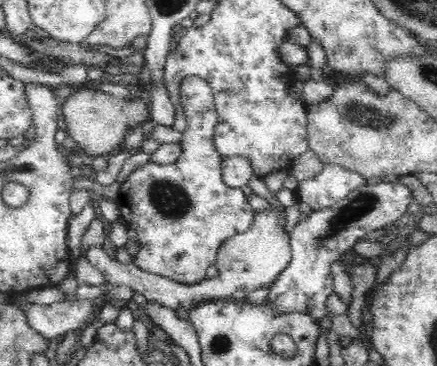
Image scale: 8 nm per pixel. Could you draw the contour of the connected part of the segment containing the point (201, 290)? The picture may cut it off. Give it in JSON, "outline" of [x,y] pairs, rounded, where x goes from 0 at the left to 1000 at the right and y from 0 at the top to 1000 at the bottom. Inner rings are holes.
{"outline":[[[622,552],[613,571],[586,579],[574,626],[561,637],[533,642],[501,680],[492,713],[499,749],[483,762],[462,762],[449,776],[410,773],[396,762],[327,740],[304,716],[281,721],[263,708],[249,675],[208,672],[192,680],[188,697],[197,713],[231,738],[254,776],[295,781],[339,820],[350,820],[387,844],[414,839],[414,844],[437,847],[490,820],[529,811],[538,795],[565,801],[593,790],[609,773],[627,770],[668,705],[664,645],[652,628],[652,609],[652,574],[643,579]]]}

